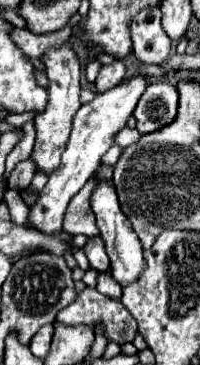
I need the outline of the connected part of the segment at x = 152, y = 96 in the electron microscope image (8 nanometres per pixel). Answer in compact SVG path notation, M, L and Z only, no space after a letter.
M169 82L149 84L133 112L139 134L149 134L171 124L177 116L177 106L179 92L175 86L171 86Z

